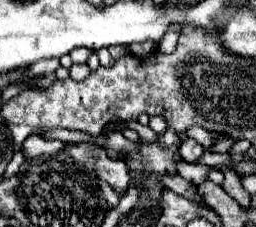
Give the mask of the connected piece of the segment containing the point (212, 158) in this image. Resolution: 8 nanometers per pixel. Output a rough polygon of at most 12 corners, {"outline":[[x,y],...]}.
{"outline":[[203,151],[197,165],[219,167],[235,165],[235,163],[229,153],[211,153]]}

